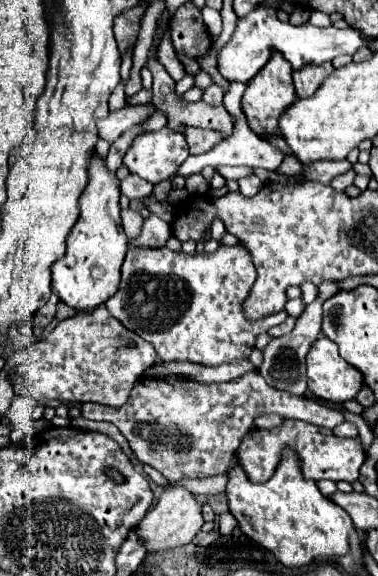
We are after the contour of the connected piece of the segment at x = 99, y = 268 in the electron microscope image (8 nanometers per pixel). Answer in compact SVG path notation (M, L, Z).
M93 156L89 164L89 184L79 198L79 220L67 236L67 254L51 268L53 290L59 298L77 312L91 312L105 304L121 282L121 264L127 252L127 236L121 232L119 218L119 180L107 172L105 162Z

